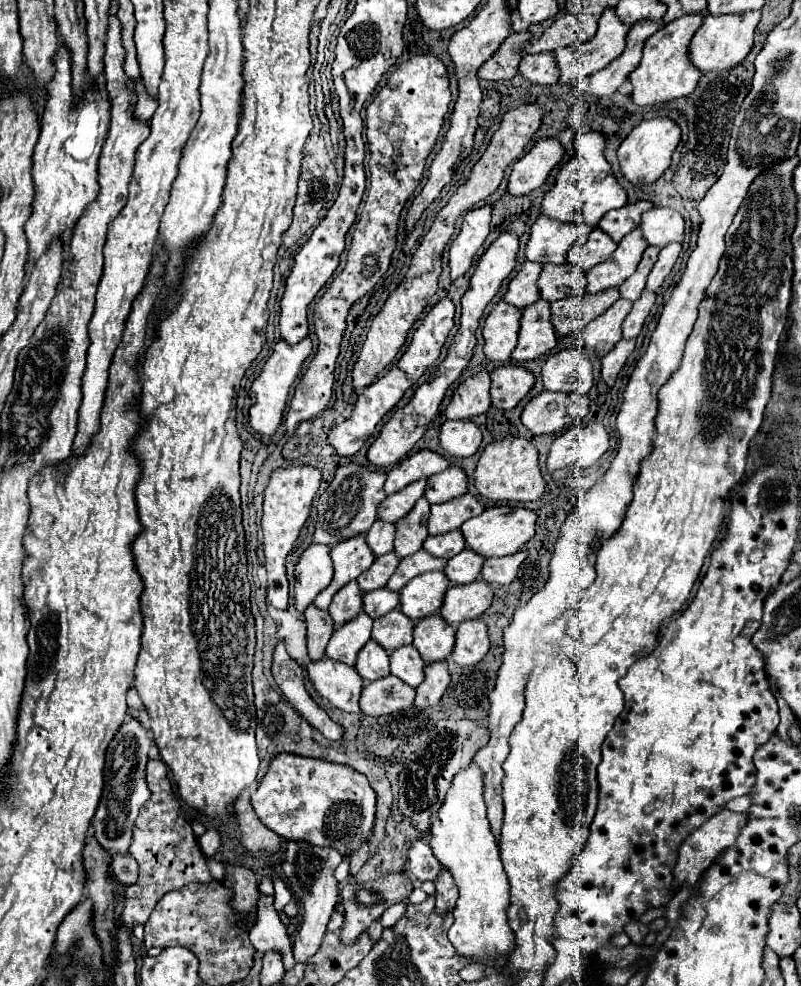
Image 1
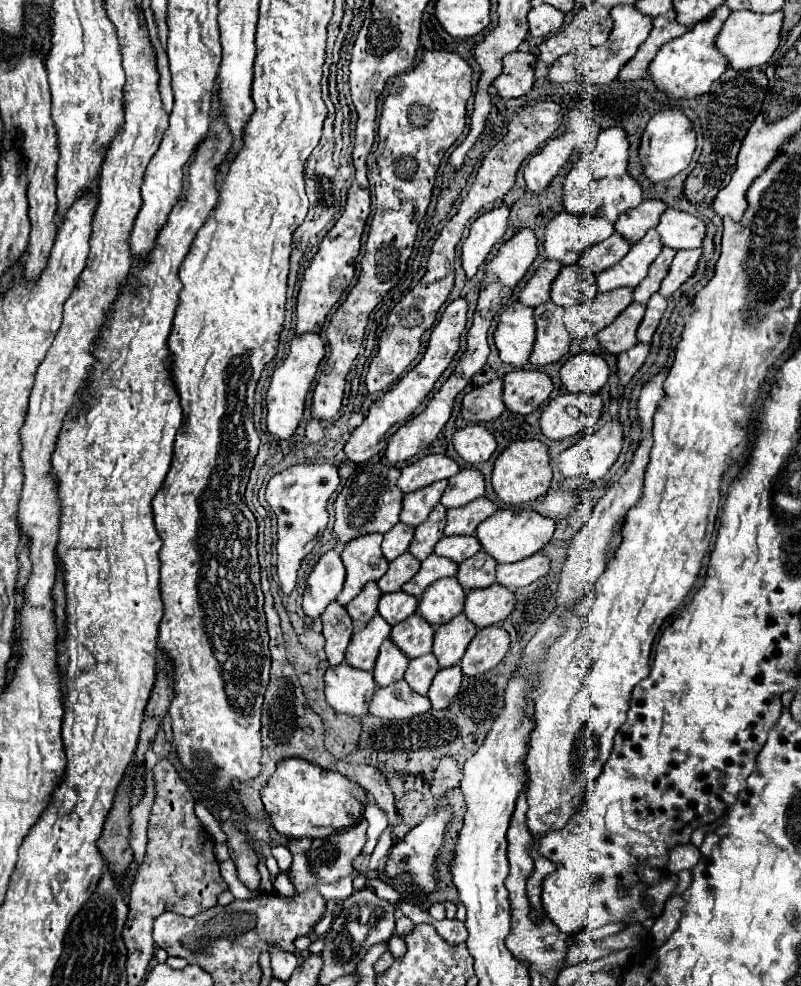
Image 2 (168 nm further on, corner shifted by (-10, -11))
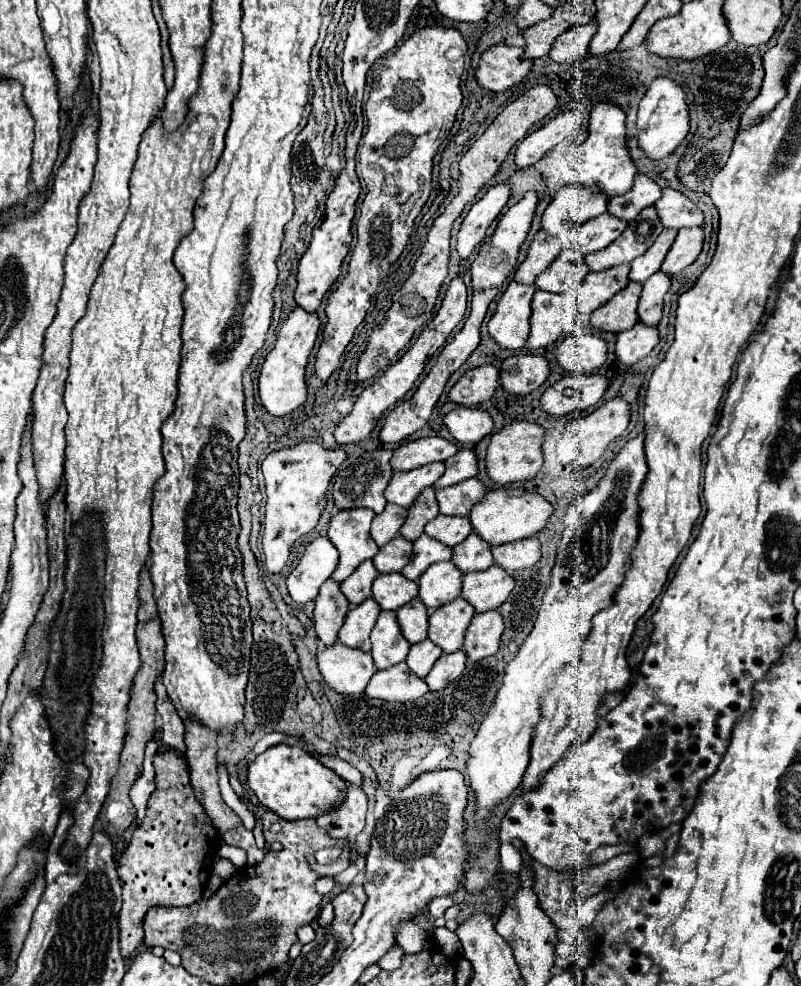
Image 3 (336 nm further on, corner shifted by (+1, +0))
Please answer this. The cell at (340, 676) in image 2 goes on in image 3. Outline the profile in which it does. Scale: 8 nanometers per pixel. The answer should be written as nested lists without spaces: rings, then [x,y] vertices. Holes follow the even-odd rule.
[[[341,641],[319,651],[317,663],[327,685],[343,695],[363,693],[371,675],[377,671],[371,653],[345,647]]]

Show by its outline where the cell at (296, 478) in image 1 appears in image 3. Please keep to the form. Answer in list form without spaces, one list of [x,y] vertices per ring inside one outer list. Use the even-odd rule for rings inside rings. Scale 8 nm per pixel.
[[[303,441],[295,447],[273,451],[265,457],[261,465],[267,489],[263,553],[265,553],[265,565],[271,573],[279,573],[285,567],[291,545],[317,525],[327,505],[329,483],[345,459],[347,453],[343,449],[325,449],[315,441],[313,443]]]

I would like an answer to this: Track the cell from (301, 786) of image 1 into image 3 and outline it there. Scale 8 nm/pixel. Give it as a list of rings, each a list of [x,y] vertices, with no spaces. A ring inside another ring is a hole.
[[[287,743],[273,745],[257,755],[249,765],[247,779],[247,785],[257,795],[259,803],[289,821],[319,817],[325,811],[331,811],[341,801],[341,791],[333,783],[341,783],[341,777],[335,771],[319,763],[303,747]]]

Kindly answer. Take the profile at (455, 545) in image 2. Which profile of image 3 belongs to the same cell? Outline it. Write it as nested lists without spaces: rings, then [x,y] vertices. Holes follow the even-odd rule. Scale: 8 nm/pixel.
[[[437,515],[427,527],[425,533],[449,547],[459,545],[467,539],[467,535],[473,531],[469,517],[459,515]]]

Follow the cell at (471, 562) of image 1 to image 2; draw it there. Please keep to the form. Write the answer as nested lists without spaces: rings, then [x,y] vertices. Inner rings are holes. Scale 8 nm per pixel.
[[[480,550],[476,556],[460,564],[456,578],[464,590],[476,590],[492,586],[494,574],[496,574],[496,560],[488,556],[484,550]]]

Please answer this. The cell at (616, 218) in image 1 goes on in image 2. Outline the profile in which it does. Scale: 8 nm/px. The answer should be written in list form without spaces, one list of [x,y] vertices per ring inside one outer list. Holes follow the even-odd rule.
[[[644,200],[638,208],[622,214],[616,220],[616,232],[630,244],[638,242],[650,228],[654,228],[666,210],[666,204],[660,200]]]

